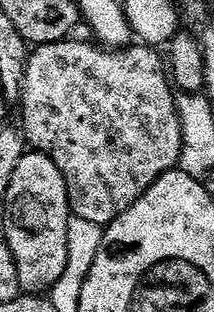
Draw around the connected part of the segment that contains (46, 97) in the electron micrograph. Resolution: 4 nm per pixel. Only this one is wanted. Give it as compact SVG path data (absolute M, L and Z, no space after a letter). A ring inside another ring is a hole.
M74 40L39 45L29 54L20 105L21 128L25 140L60 167L60 175L64 175L70 192L71 214L105 227L139 201L160 175L179 168L182 120L178 117L176 93L168 76L167 62L157 48L131 43L123 49L112 49Z

